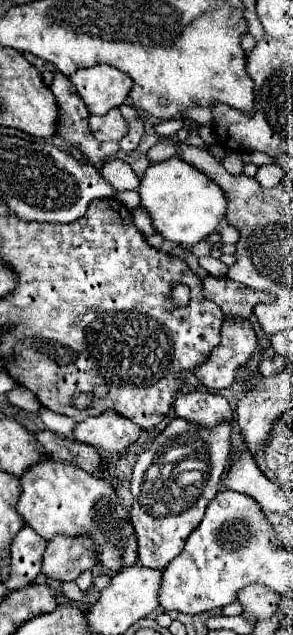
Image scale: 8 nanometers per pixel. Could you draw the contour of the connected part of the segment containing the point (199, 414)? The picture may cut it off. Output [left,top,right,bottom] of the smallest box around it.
[174,391,232,427]

